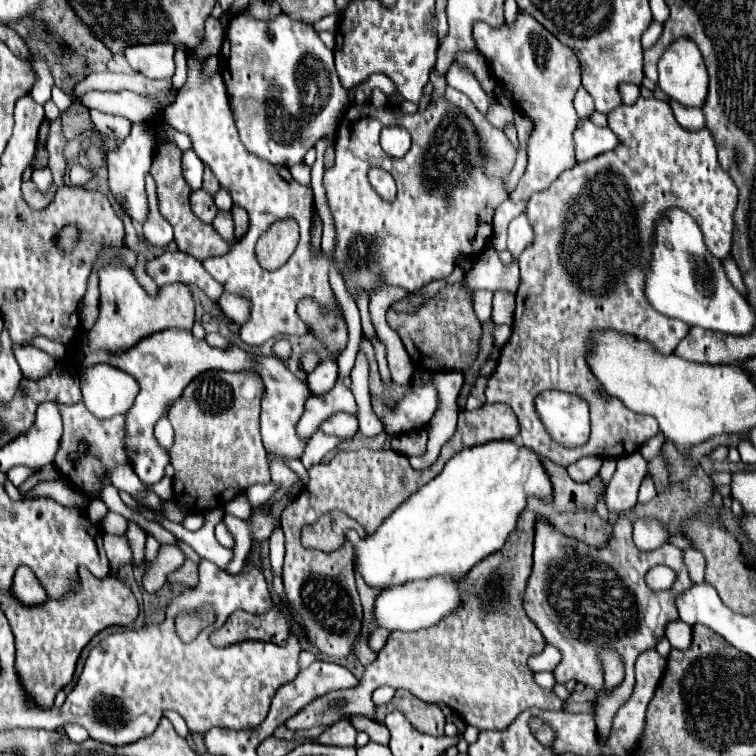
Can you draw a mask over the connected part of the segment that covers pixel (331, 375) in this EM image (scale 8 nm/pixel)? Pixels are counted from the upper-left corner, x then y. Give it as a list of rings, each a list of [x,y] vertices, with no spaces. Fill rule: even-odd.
[[[320,362],[308,374],[308,388],[314,394],[326,394],[328,390],[332,390],[332,386],[336,382],[336,372],[338,372],[338,364],[336,362]],[[312,382],[318,382],[318,384],[312,384]]]

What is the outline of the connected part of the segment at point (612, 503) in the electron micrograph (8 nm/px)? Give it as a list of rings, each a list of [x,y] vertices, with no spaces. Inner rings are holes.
[[[640,452],[618,458],[618,468],[606,488],[606,504],[610,512],[632,510],[638,502],[638,488],[648,472],[648,462]]]

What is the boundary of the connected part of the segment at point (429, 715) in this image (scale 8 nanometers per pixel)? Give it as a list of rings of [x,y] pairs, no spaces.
[[[396,690],[396,696],[392,698],[392,702],[376,706],[376,720],[384,718],[390,710],[404,712],[406,718],[414,724],[414,728],[424,734],[444,736],[444,728],[442,728],[442,734],[436,730],[436,718],[438,716],[444,718],[444,712],[436,704],[426,704],[426,702],[418,700],[408,690]]]

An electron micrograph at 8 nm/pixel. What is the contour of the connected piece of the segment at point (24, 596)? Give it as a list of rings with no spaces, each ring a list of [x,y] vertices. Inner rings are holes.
[[[20,566],[14,574],[12,582],[12,596],[22,604],[22,606],[40,606],[42,600],[48,600],[44,588],[38,584],[38,578],[30,568]]]

